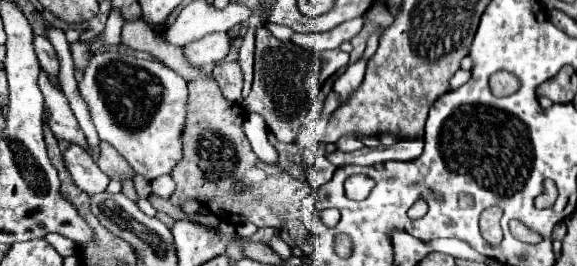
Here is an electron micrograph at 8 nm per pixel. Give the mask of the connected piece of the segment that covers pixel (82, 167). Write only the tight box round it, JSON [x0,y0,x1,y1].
[64,144,110,194]

